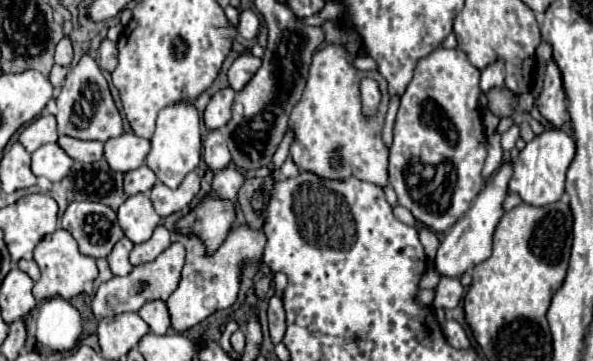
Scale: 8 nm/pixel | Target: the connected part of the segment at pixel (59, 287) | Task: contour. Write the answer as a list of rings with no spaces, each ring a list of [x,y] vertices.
[[[56,230],[54,234],[46,236],[34,250],[34,260],[40,266],[40,280],[34,284],[32,294],[34,298],[46,300],[46,298],[54,298],[54,296],[62,296],[62,298],[72,298],[78,296],[80,292],[84,292],[84,284],[94,280],[98,276],[98,268],[96,268],[96,260],[90,256],[80,254],[76,240],[72,238],[70,232],[66,230]]]

